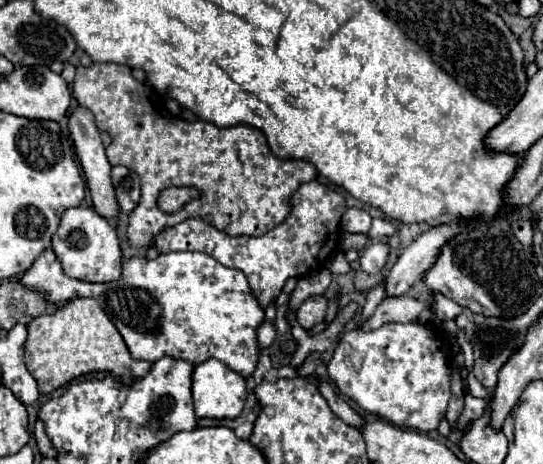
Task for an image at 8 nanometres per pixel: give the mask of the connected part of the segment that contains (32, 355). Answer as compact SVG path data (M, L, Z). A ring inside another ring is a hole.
M73 298L51 314L37 316L27 324L25 364L43 394L67 384L69 380L89 372L113 372L127 378L141 378L151 364L131 358L121 334L93 298Z

